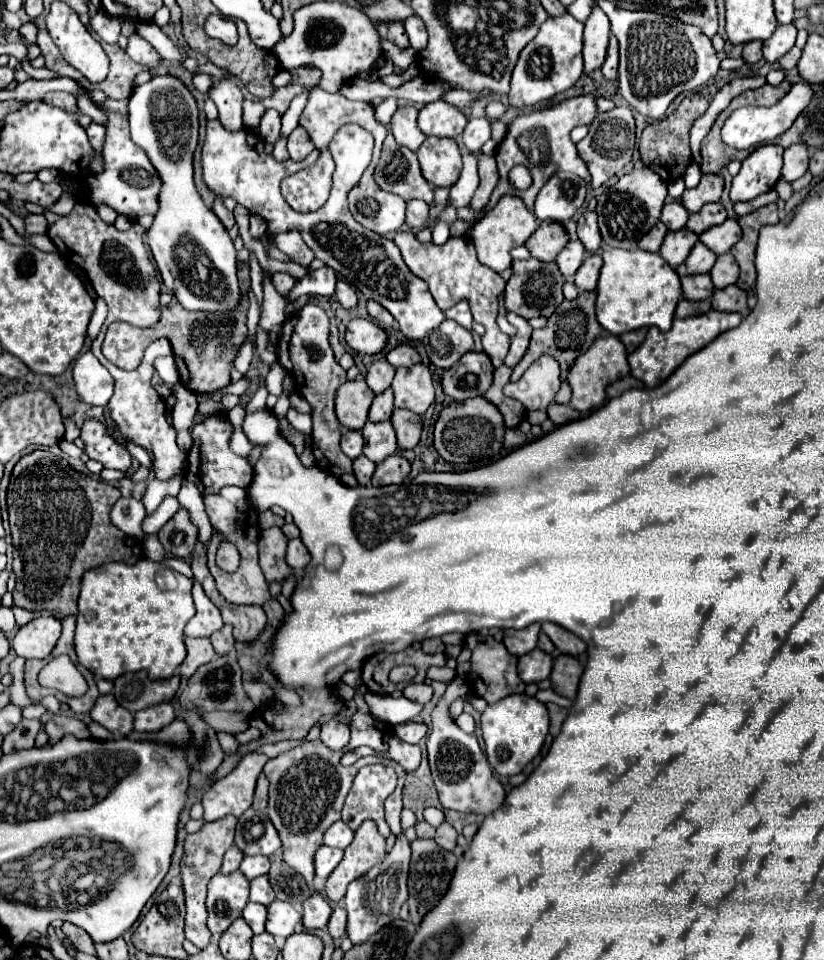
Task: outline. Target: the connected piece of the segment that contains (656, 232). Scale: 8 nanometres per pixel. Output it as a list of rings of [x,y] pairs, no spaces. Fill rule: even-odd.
[[[657,222],[655,228],[651,228],[651,232],[647,232],[647,236],[643,236],[643,240],[639,240],[639,248],[647,250],[647,252],[659,252],[665,234],[667,234],[667,226],[663,222]]]

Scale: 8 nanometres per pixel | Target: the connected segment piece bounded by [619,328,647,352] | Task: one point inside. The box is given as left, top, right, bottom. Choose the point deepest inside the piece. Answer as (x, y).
(632, 339)

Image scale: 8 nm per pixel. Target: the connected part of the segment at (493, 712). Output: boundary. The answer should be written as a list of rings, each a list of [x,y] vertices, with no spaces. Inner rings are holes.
[[[511,694],[485,708],[481,714],[481,730],[491,768],[499,776],[513,776],[519,774],[539,754],[549,732],[549,714],[545,704],[537,698],[527,694]]]

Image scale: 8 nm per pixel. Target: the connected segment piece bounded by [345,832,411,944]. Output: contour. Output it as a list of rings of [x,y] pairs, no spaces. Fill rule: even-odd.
[[[401,832],[397,836],[397,842],[393,850],[385,856],[385,860],[377,866],[373,866],[365,876],[357,878],[345,894],[345,908],[347,908],[347,936],[353,944],[363,944],[371,934],[375,934],[383,924],[389,924],[393,918],[397,918],[401,904],[407,900],[407,876],[409,876],[409,860],[411,860],[411,848]]]

